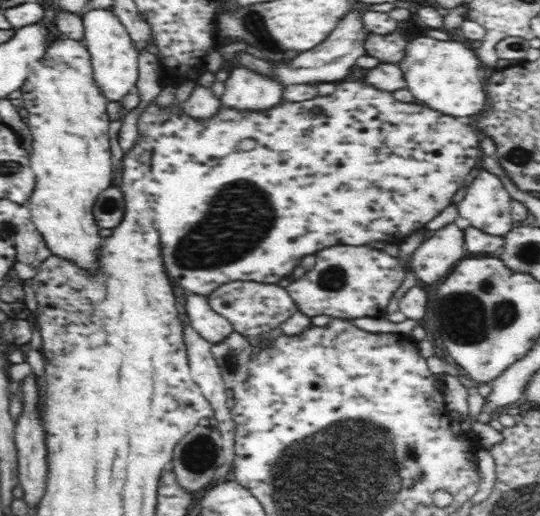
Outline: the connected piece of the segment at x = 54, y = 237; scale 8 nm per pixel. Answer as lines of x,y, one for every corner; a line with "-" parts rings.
54,35
46,48
44,57
28,75
26,83
19,89
28,110
28,125
34,135
32,155
29,153
30,166
36,174
36,187
26,203
31,210
32,222
43,236
52,254
68,258
76,265
87,269
91,275
98,273
97,249
101,245
100,224
94,220
93,206
97,197
112,185
114,159
110,151
110,115
107,112
109,100
96,85
90,54
80,40

